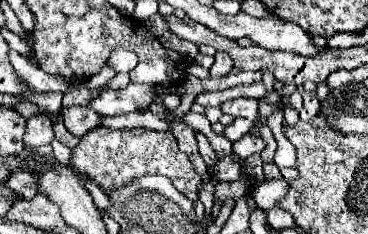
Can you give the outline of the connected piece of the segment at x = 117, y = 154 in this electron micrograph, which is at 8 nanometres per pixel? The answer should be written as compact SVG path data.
M98 127L86 133L80 143L72 149L72 165L90 181L98 183L98 187L110 195L116 189L132 183L142 175L166 175L172 185L186 195L190 201L198 201L198 193L202 187L202 177L198 175L190 155L180 151L176 137L170 131L152 131L146 127L138 129L108 129Z

